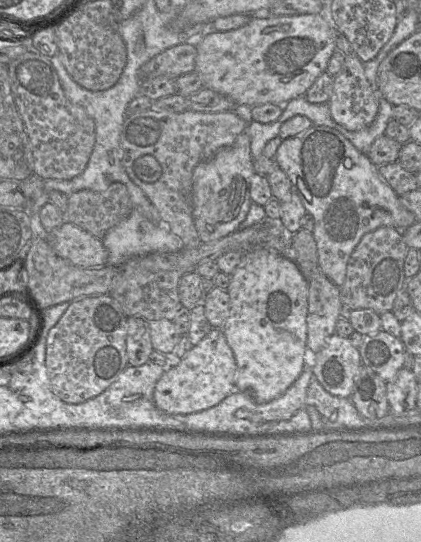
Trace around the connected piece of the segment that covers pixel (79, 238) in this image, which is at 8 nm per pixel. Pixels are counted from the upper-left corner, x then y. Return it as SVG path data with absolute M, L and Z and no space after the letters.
M70 222L46 232L45 238L60 257L76 266L90 268L107 264L108 251L102 239Z

